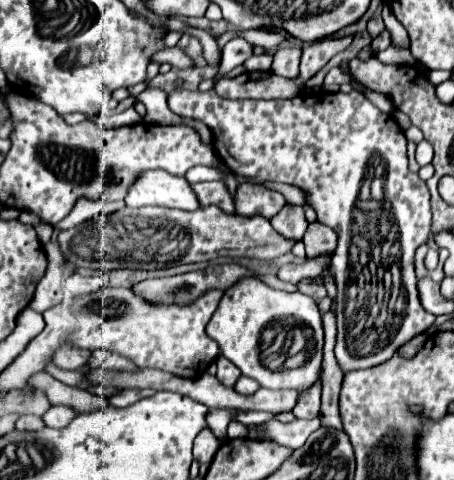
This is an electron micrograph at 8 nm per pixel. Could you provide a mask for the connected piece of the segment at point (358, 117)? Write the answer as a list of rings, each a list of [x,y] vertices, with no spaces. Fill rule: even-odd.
[[[176,88],[168,94],[168,106],[180,116],[202,120],[212,130],[214,148],[232,172],[248,176],[252,182],[278,180],[300,186],[308,192],[308,204],[316,210],[318,220],[338,232],[338,246],[332,258],[332,270],[338,286],[336,360],[344,374],[350,370],[382,364],[394,354],[398,346],[422,334],[436,320],[436,316],[426,312],[420,304],[414,276],[414,252],[430,238],[430,192],[426,188],[426,182],[420,180],[418,174],[412,174],[408,170],[406,138],[390,114],[380,112],[358,90],[352,90],[350,94],[330,94],[320,90],[318,94],[298,94],[290,100],[226,100],[216,96],[214,90],[192,92]],[[376,154],[380,160],[386,162],[386,196],[382,196],[382,200],[364,202],[360,200],[362,180],[366,176],[368,160]]]

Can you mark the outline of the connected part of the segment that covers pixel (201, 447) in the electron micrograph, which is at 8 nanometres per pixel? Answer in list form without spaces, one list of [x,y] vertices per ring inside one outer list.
[[[202,428],[194,440],[194,458],[198,462],[212,462],[212,456],[216,454],[216,450],[220,448],[220,442],[216,440],[216,436],[212,434],[210,428]]]

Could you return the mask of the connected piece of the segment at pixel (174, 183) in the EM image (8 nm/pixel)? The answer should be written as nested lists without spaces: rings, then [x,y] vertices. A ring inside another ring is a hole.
[[[164,170],[144,172],[126,196],[126,206],[166,206],[178,210],[196,210],[200,208],[200,200],[196,200],[196,192],[186,178],[172,176]]]

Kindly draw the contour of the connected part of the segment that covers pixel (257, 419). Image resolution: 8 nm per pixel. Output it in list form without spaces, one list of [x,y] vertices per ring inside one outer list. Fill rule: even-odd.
[[[249,411],[249,412],[241,412],[240,414],[237,414],[233,418],[233,420],[239,421],[248,427],[254,424],[261,424],[262,422],[268,421],[275,416],[276,414],[270,412]]]

